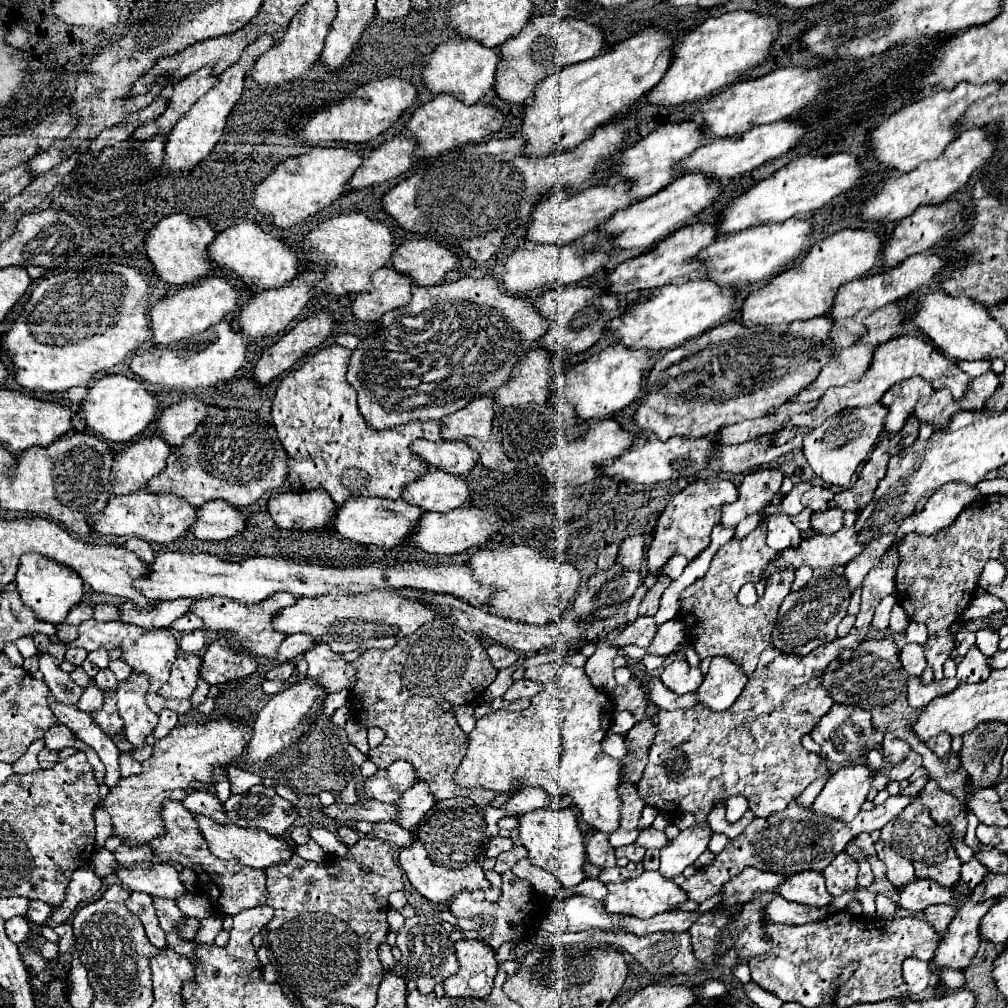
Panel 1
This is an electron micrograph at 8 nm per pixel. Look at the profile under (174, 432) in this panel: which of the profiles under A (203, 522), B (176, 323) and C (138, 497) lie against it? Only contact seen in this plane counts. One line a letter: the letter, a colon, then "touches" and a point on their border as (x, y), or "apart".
A: apart
B: apart
C: apart

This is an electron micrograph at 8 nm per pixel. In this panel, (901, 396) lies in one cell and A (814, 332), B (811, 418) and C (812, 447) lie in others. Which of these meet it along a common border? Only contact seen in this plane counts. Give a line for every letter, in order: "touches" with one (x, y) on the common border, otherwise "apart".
A: apart
B: touches (905, 380)
C: touches (885, 416)

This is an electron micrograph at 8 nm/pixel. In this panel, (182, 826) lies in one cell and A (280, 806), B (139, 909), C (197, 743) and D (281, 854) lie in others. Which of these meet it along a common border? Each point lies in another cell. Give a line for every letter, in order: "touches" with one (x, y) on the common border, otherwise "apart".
A: apart
B: apart
C: touches (162, 817)
D: touches (216, 856)

